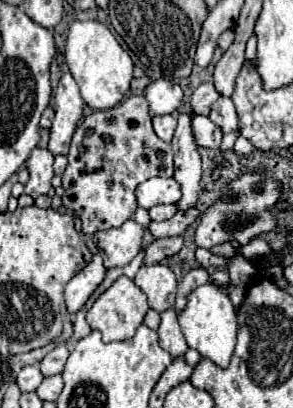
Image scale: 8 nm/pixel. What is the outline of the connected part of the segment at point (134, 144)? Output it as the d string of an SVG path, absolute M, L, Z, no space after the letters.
M143 94L129 96L125 102L109 108L99 110L89 116L85 116L71 140L71 150L67 154L67 170L63 174L63 206L77 212L77 216L83 222L85 234L95 234L99 230L109 230L121 226L125 220L129 220L137 208L135 202L135 188L153 178L153 176L173 176L173 150L167 142L157 138L151 126L151 116L147 110L147 100Z

